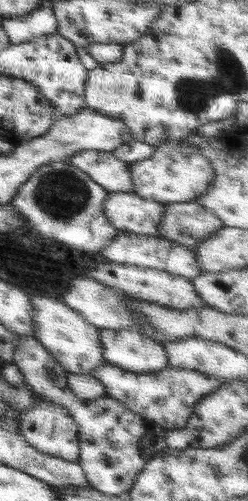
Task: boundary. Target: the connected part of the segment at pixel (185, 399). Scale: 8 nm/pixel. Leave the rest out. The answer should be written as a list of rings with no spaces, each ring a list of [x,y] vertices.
[[[109,364],[95,370],[91,376],[107,387],[106,396],[117,399],[127,409],[131,409],[135,414],[141,415],[147,422],[152,423],[153,426],[163,428],[167,432],[185,428],[195,404],[203,396],[215,392],[217,388],[221,388],[229,381],[185,368],[168,367],[155,373],[131,373]]]

